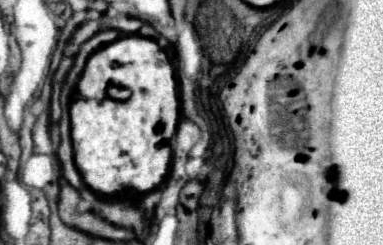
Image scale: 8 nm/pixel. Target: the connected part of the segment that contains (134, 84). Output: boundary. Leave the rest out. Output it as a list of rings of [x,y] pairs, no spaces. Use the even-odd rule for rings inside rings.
[[[123,36],[91,54],[77,82],[77,98],[75,104],[71,104],[69,114],[75,166],[93,192],[99,196],[125,196],[127,190],[145,194],[163,182],[171,164],[169,140],[175,136],[179,122],[179,96],[174,67],[155,40],[143,36]],[[109,86],[129,88],[131,96],[127,100],[115,100],[107,94]]]

